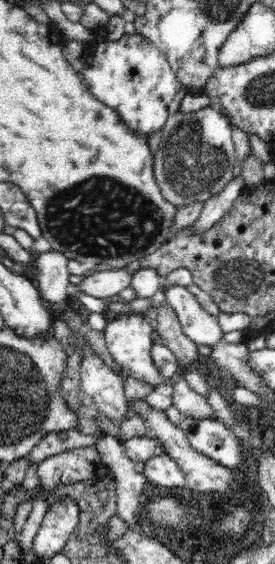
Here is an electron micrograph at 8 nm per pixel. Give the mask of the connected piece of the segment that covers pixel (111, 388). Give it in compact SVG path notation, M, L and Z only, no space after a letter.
M85 350L80 366L80 379L84 392L90 395L96 407L108 419L114 419L119 426L127 414L127 400L123 388L123 380L116 375L104 362L95 356L93 350Z

